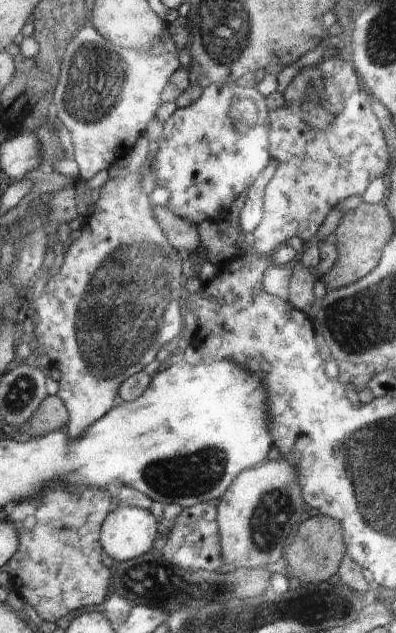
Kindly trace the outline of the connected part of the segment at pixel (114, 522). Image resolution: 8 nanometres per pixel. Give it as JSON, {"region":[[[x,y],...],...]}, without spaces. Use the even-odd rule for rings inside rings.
{"region":[[[120,505],[101,525],[102,549],[116,563],[153,552],[155,539],[160,536],[158,521],[150,510]]]}

